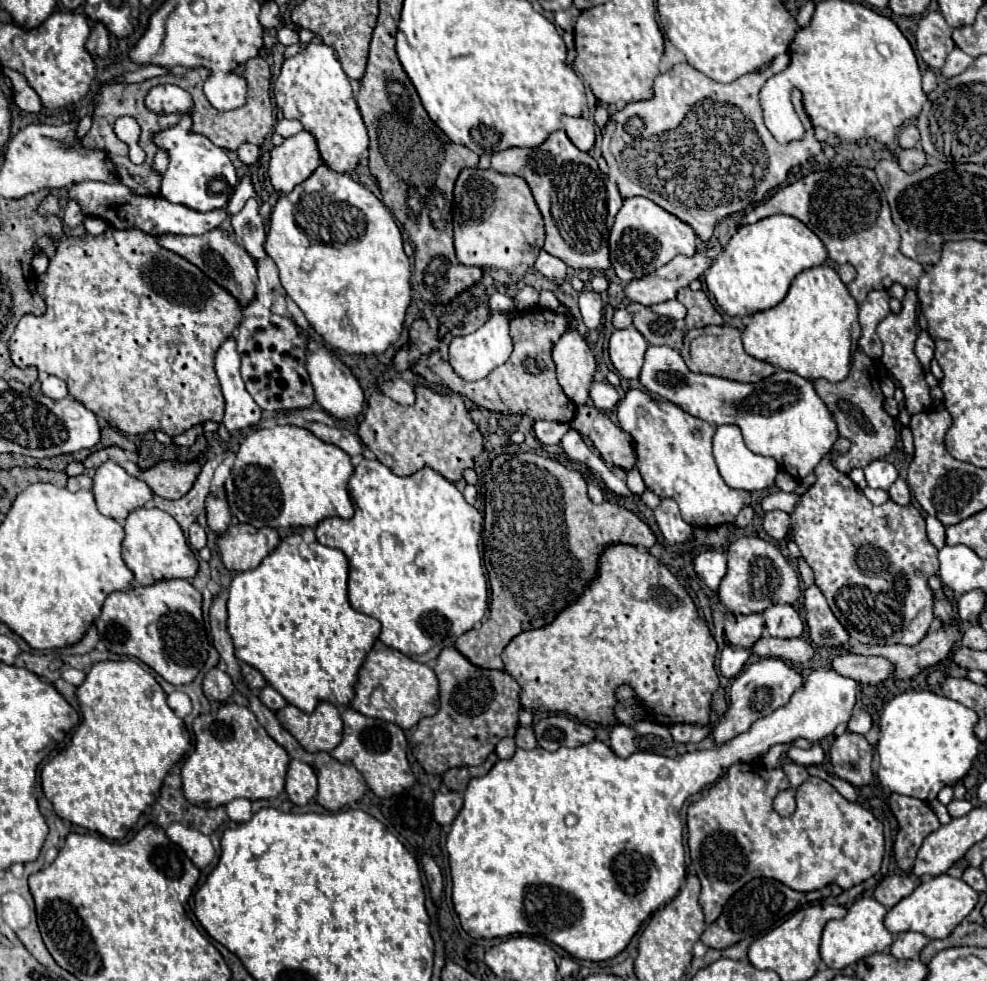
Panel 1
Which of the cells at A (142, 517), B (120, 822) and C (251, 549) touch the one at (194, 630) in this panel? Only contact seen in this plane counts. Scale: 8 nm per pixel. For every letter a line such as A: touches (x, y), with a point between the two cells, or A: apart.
A: touches (165, 579)
B: touches (137, 661)
C: apart

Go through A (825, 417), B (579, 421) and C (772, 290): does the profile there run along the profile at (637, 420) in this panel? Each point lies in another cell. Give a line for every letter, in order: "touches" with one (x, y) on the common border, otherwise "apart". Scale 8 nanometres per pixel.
A: touches (680, 407)
B: touches (632, 440)
C: apart

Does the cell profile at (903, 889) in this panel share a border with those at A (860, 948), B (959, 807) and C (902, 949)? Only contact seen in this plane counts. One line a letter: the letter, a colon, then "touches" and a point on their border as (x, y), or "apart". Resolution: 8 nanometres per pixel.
A: touches (878, 901)
B: apart
C: apart

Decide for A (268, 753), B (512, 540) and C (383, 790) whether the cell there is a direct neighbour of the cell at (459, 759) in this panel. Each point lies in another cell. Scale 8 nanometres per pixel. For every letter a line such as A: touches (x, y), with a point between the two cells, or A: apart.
A: apart
B: touches (472, 663)
C: touches (408, 747)

